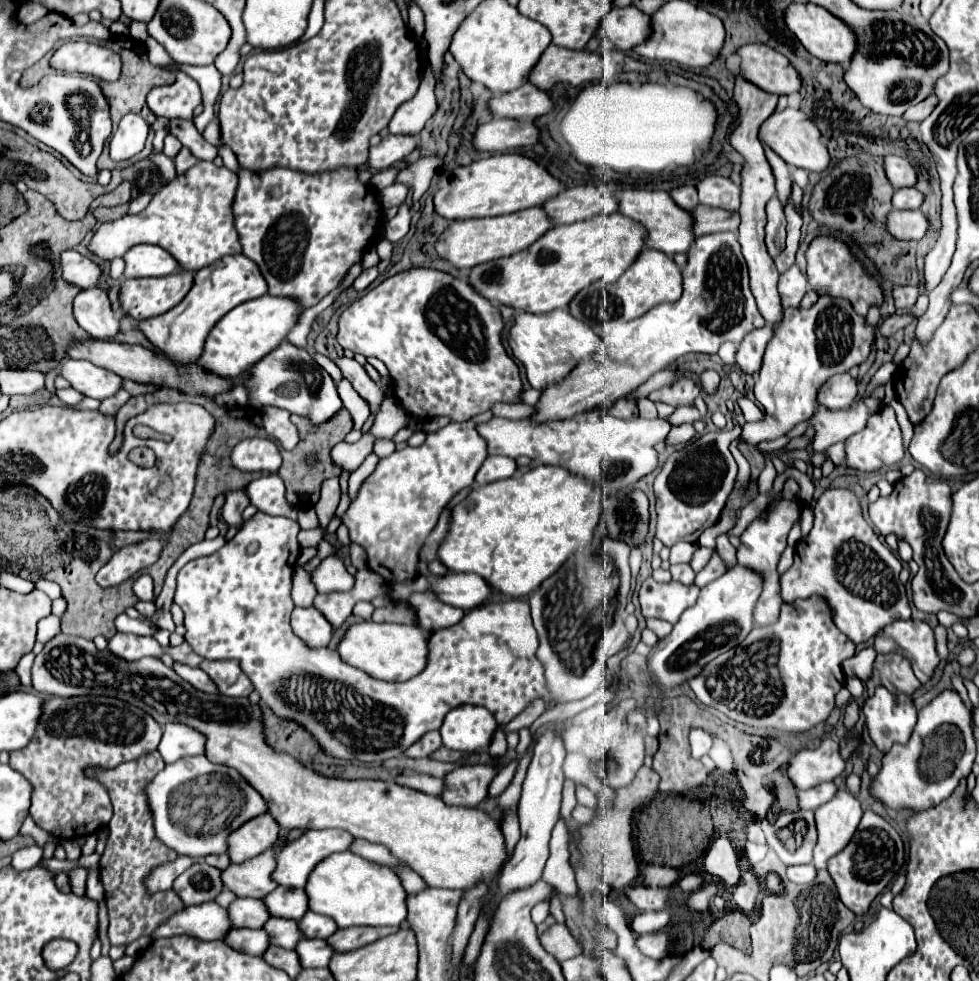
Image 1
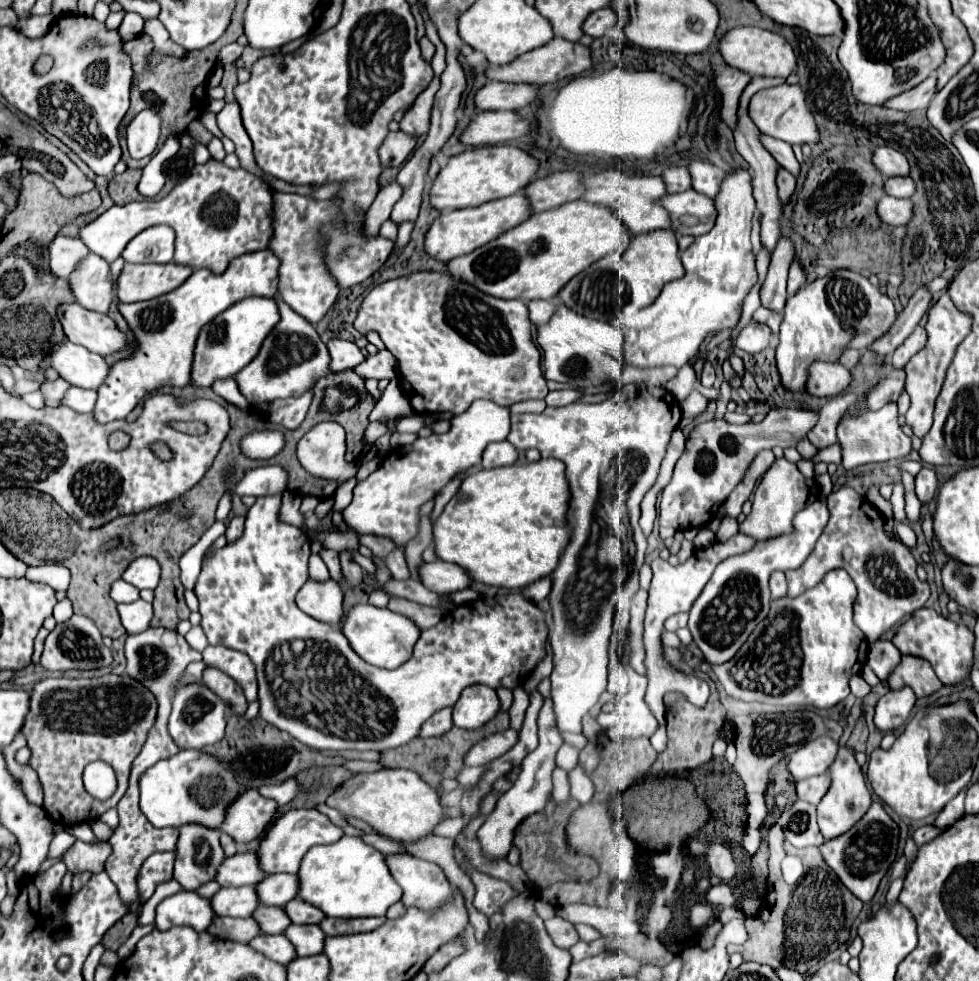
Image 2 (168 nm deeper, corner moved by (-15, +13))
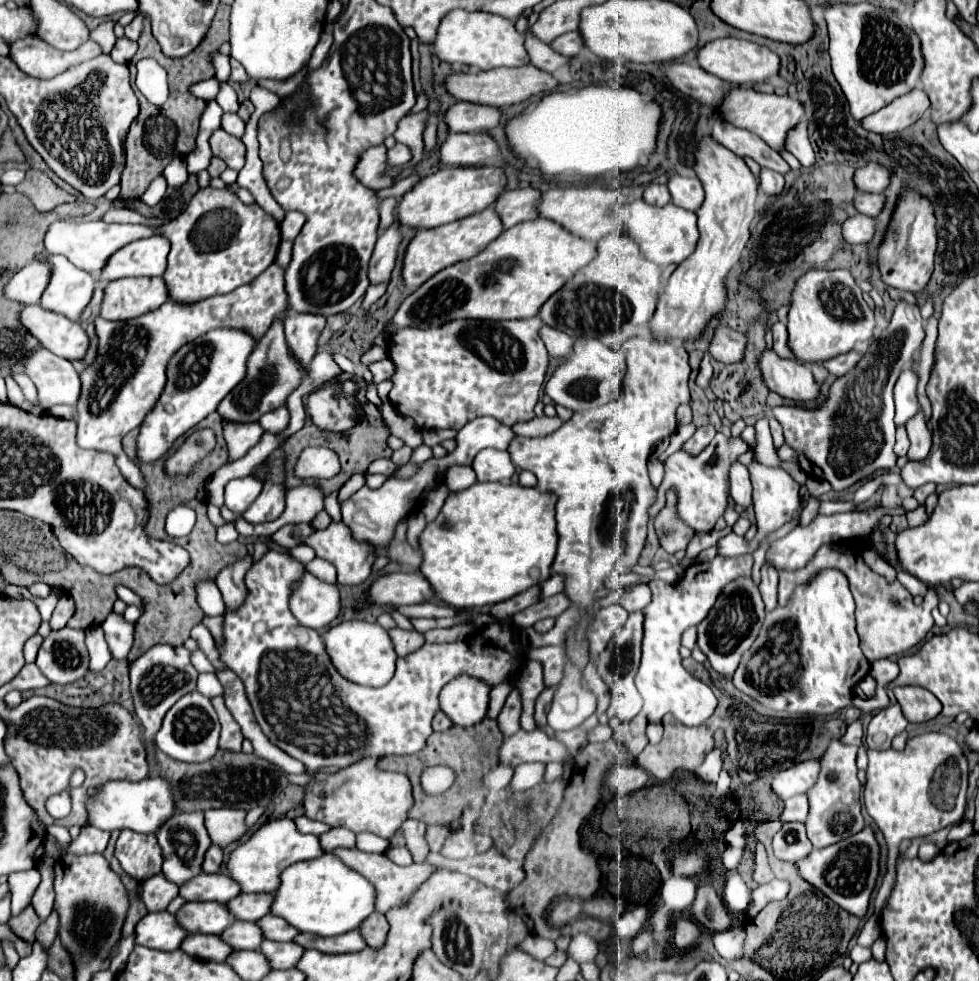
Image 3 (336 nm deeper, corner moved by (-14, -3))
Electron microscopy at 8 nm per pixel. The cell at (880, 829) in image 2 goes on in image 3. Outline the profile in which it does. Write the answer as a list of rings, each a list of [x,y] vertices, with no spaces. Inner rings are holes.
[[[864,828],[862,832],[840,840],[832,846],[812,850],[806,858],[798,860],[794,866],[798,874],[810,882],[816,890],[828,896],[834,904],[844,908],[846,912],[862,918],[868,910],[868,900],[878,876],[878,842],[874,838],[872,828]]]

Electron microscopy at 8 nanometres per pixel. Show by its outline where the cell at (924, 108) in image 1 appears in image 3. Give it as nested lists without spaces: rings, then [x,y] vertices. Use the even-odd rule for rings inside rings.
[[[914,88],[882,110],[866,116],[860,124],[876,134],[892,134],[912,126],[930,108],[930,100],[922,88]]]

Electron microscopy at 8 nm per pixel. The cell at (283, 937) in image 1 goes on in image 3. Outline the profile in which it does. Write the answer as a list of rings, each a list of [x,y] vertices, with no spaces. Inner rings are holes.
[[[234,922],[220,938],[230,944],[234,950],[258,950],[262,942],[262,930],[254,922]]]

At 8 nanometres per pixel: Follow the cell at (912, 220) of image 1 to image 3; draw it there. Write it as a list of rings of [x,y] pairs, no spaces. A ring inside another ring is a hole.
[[[850,216],[842,222],[842,238],[848,244],[866,244],[874,236],[874,218],[870,216]]]

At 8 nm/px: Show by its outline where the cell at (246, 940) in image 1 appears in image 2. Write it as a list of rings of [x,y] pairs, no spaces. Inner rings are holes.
[[[219,918],[209,928],[209,932],[215,932],[215,936],[221,936],[225,940],[235,940],[249,944],[259,934],[259,924],[253,918],[247,920],[235,920],[235,918]]]

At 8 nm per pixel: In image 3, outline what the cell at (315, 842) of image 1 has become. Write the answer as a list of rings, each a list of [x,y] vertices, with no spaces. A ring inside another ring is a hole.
[[[280,818],[280,820],[266,822],[248,840],[238,844],[230,852],[224,866],[228,870],[228,876],[240,884],[242,892],[274,892],[274,888],[278,886],[278,876],[282,868],[288,868],[290,864],[300,862],[300,860],[318,858],[322,854],[324,852],[316,836],[300,834],[294,828],[294,822],[290,818]]]

